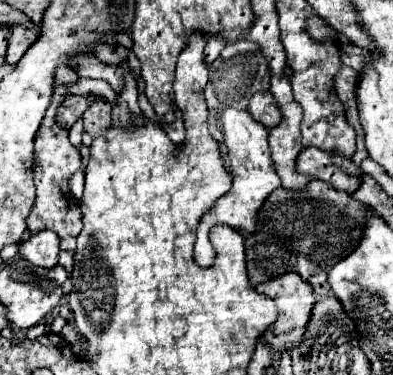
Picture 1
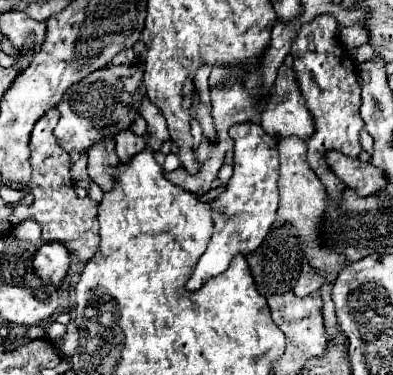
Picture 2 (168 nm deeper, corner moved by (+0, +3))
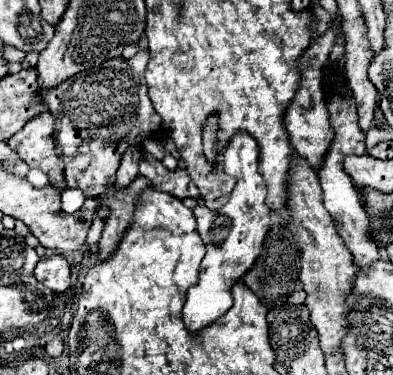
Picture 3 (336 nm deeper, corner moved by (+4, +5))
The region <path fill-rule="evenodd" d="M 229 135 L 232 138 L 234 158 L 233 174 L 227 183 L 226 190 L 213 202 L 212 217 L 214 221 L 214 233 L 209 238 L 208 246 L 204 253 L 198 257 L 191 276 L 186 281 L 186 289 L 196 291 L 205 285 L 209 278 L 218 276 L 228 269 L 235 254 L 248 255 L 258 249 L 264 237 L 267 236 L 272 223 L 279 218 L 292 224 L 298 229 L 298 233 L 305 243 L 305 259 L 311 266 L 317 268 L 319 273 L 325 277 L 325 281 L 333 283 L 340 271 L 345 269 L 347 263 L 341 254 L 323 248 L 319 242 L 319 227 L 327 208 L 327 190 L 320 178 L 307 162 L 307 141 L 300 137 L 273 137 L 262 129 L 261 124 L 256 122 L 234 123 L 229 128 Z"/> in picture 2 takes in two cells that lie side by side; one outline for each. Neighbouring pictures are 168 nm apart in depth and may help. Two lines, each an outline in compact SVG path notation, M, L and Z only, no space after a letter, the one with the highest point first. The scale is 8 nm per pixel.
M256 122L234 123L229 128L232 138L234 158L233 174L226 190L213 202L212 217L214 233L209 238L204 253L198 257L191 276L186 281L186 289L196 291L209 278L218 276L228 269L235 254L248 255L258 249L267 236L272 223L277 219L279 206L278 177L280 161L277 137L267 134Z
M287 136L277 139L277 150L280 161L278 188L279 206L277 217L292 224L305 243L305 259L311 266L317 268L325 277L325 281L333 283L340 271L345 269L347 263L341 254L323 248L319 242L319 227L327 208L327 190L320 178L307 162L307 141L300 137Z

